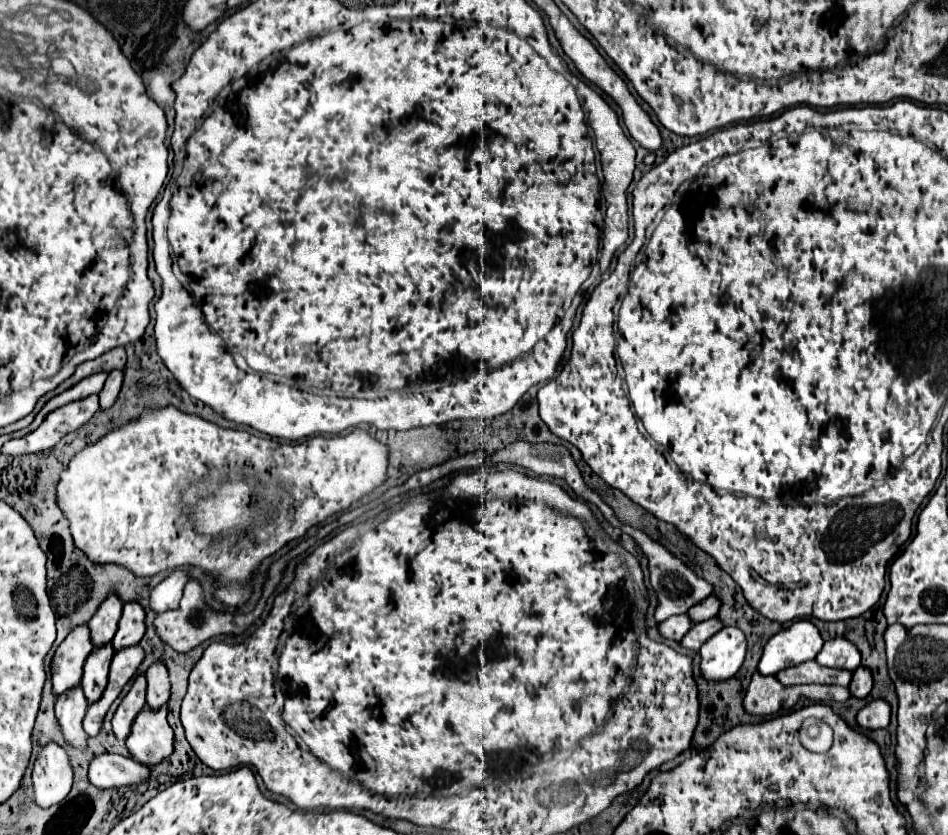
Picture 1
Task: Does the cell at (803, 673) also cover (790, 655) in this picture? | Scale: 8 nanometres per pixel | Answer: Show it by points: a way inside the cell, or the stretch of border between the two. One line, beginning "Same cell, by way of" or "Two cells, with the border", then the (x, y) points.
Two cells, with the border (775, 676), (778, 672), (786, 670), (786, 668), (815, 660)

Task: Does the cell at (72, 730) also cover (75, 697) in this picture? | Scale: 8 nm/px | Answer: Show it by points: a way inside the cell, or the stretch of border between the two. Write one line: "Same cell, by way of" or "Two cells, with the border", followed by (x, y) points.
Same cell, by way of (74, 711)

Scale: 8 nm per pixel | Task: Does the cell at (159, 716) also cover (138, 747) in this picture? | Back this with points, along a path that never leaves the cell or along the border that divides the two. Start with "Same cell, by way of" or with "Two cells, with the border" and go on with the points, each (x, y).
Same cell, by way of (146, 732)

